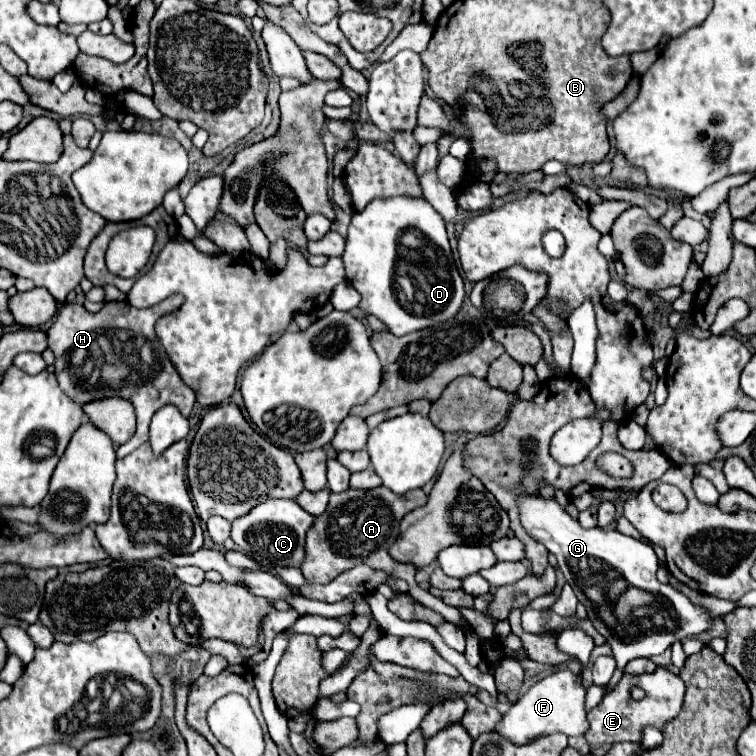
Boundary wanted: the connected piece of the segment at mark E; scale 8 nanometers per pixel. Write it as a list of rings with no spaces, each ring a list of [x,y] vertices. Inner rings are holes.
[[[658,668],[652,674],[644,676],[628,676],[624,674],[616,688],[612,688],[598,706],[588,712],[590,730],[584,734],[590,750],[600,748],[602,744],[616,744],[616,742],[642,742],[642,730],[652,726],[656,730],[664,730],[664,726],[674,720],[682,708],[684,700],[684,682],[668,668]],[[640,686],[646,696],[642,700],[634,700],[630,696],[630,688]]]

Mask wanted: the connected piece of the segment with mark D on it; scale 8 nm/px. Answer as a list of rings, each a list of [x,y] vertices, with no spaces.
[[[376,198],[352,216],[346,252],[346,278],[360,292],[360,308],[376,316],[395,336],[442,324],[462,306],[464,282],[456,270],[444,220],[422,198]]]

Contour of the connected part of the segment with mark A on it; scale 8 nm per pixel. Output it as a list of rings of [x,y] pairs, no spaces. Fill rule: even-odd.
[[[378,486],[372,490],[348,488],[346,492],[340,492],[340,494],[330,492],[330,500],[328,500],[324,514],[320,514],[314,520],[314,524],[308,528],[308,534],[306,534],[306,546],[304,546],[306,558],[300,564],[304,578],[310,584],[328,584],[338,574],[342,574],[358,564],[366,564],[370,568],[380,568],[384,572],[392,572],[394,578],[406,580],[409,586],[408,593],[415,600],[442,615],[447,622],[463,626],[465,620],[457,608],[446,605],[441,599],[419,587],[415,580],[416,566],[414,564],[396,562],[388,554],[390,546],[398,538],[400,520],[408,512],[412,512],[414,508],[420,508],[424,504],[426,504],[426,494],[422,490],[410,490],[402,496],[390,492],[386,486]]]

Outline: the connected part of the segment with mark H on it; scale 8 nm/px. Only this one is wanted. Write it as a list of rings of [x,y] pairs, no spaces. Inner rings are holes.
[[[174,294],[164,302],[138,310],[128,302],[106,302],[98,314],[88,312],[78,302],[64,302],[58,310],[58,320],[48,328],[48,348],[56,354],[56,378],[60,388],[78,404],[120,396],[134,404],[138,416],[136,434],[116,450],[118,458],[128,456],[148,440],[148,426],[156,410],[166,404],[176,404],[182,416],[192,412],[196,394],[188,388],[164,346],[158,342],[154,324],[162,314],[182,306],[184,296]]]

